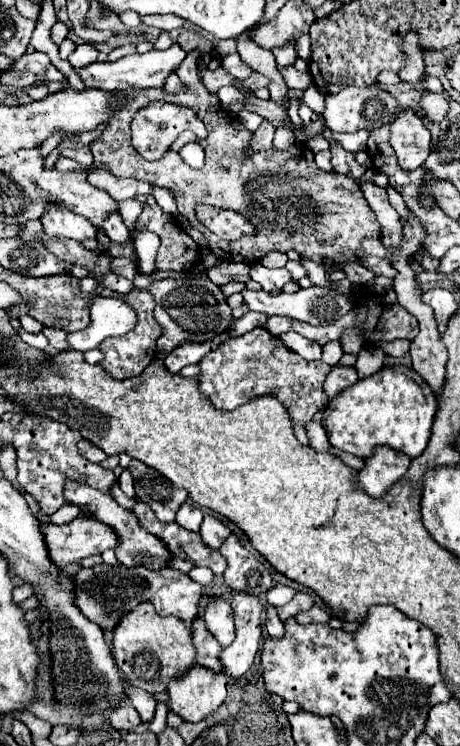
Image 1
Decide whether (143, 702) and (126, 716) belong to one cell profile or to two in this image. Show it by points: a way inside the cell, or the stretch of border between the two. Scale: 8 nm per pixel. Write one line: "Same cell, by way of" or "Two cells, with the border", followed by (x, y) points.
Two cells, with the border (129, 702), (131, 703), (131, 705), (134, 705), (134, 708), (138, 711), (138, 714), (140, 715), (140, 718), (143, 720), (143, 722)

